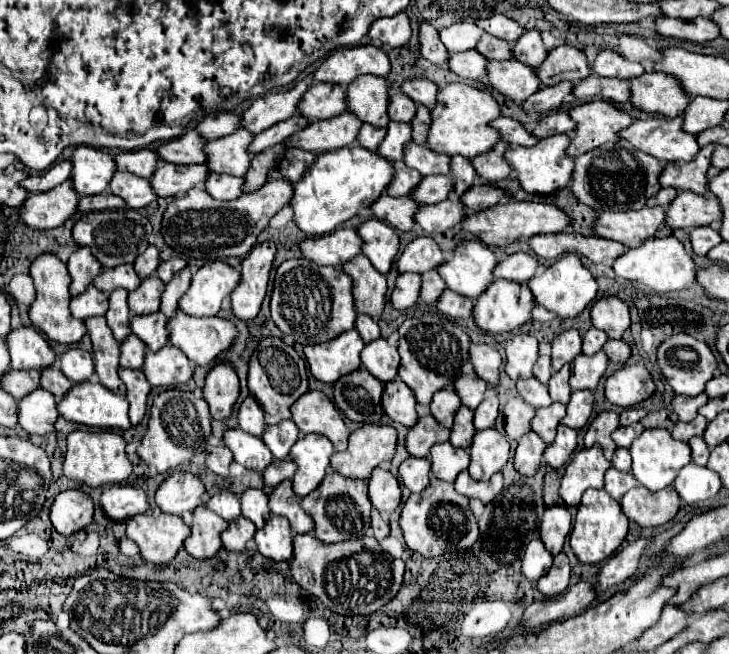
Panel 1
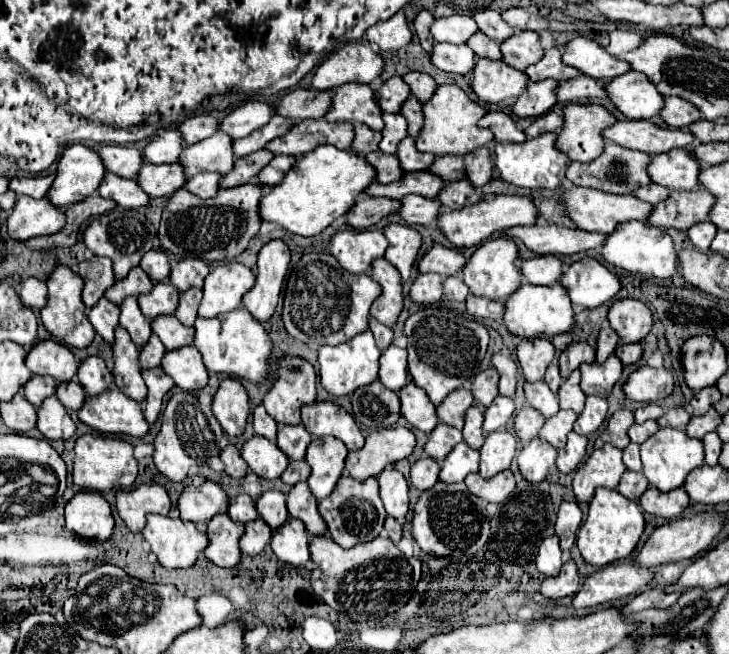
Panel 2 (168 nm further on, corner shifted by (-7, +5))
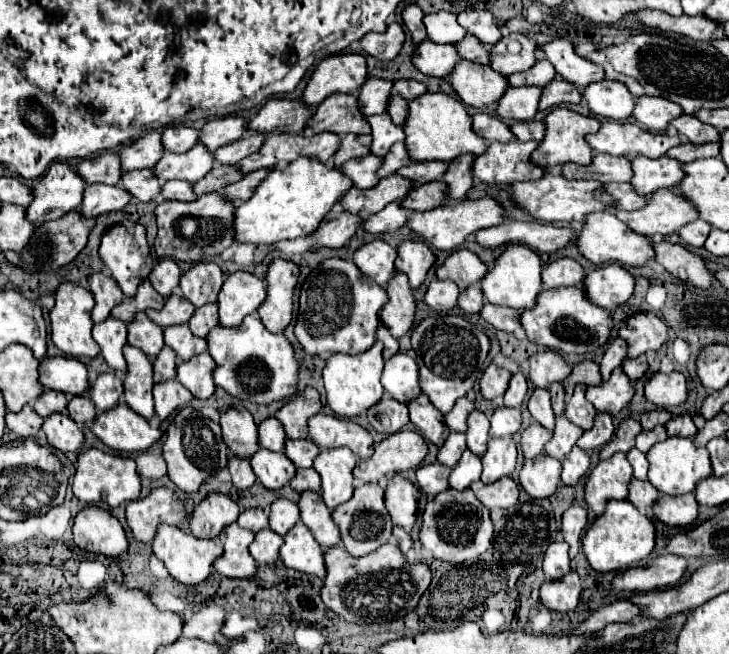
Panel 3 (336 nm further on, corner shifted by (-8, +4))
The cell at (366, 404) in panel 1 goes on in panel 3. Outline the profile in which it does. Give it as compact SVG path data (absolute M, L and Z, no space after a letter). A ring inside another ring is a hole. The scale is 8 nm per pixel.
M388 396L378 406L370 408L366 414L368 414L368 420L374 426L374 430L382 432L382 434L400 432L410 422L408 406L394 398L388 398Z

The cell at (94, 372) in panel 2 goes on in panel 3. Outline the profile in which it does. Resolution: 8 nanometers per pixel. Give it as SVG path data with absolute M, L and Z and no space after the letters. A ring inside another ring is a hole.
M100 374L90 388L90 400L96 404L98 412L112 410L122 398L122 380L116 374Z

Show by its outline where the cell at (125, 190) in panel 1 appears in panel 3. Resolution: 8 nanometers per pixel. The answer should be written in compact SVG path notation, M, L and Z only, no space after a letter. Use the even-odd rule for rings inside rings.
M86 186L84 198L78 212L84 218L96 218L106 212L122 210L130 202L130 194L122 192L120 186Z

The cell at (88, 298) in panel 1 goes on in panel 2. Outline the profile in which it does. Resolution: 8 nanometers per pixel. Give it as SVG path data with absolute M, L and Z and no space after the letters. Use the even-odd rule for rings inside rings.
M101 297L101 301L97 301L97 305L89 309L87 317L95 331L105 337L107 343L113 343L113 331L119 325L119 307Z

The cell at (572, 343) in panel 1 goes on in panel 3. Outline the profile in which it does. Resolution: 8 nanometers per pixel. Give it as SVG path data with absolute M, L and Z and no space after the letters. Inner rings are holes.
M584 360L584 362L576 364L572 368L570 378L564 382L566 396L572 396L576 384L586 384L586 386L598 386L598 384L602 384L602 376L600 376L598 364L592 362L592 360Z

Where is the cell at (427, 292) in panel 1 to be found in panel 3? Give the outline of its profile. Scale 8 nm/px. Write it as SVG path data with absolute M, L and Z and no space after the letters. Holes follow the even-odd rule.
M474 284L466 290L462 290L460 298L458 298L458 306L468 314L480 314L480 310L484 306L484 294L482 294L480 286Z

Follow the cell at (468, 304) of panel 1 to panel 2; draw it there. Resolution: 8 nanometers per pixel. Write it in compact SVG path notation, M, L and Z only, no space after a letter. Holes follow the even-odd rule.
M469 295L465 301L465 309L469 315L477 317L477 319L501 319L501 309L503 303L501 301L493 301L487 297L477 297L477 295Z

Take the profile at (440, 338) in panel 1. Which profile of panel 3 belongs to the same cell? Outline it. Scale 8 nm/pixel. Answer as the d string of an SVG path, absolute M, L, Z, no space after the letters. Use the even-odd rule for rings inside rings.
M428 316L412 330L412 348L416 352L416 364L420 366L420 388L430 398L430 402L448 414L456 400L466 396L480 372L484 370L484 360L490 350L488 336L470 324L464 316Z

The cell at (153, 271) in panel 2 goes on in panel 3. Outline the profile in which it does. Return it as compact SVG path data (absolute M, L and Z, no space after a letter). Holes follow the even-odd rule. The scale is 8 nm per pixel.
M160 260L154 268L152 268L152 272L150 272L150 284L154 286L154 290L162 296L162 298L168 298L174 290L176 290L176 286L178 286L178 282L180 282L180 270L178 270L178 266L176 266L176 262L174 260Z

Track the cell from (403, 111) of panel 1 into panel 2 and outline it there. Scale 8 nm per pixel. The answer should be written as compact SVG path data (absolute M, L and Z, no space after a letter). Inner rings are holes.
M391 77L377 91L377 101L385 113L401 113L401 107L409 95L411 95L409 85L405 85L401 77Z

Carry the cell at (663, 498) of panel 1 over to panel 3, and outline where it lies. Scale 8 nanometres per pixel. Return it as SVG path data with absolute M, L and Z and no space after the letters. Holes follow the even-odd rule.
M694 494L684 496L660 496L652 506L656 518L666 526L686 528L698 518L698 502Z

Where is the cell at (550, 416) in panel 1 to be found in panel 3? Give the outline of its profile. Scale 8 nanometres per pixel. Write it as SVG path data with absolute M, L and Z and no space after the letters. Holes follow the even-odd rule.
M566 416L558 418L554 436L546 444L546 454L556 460L564 460L580 436L582 436L582 430L578 430L578 426L574 426L572 422L568 422Z

